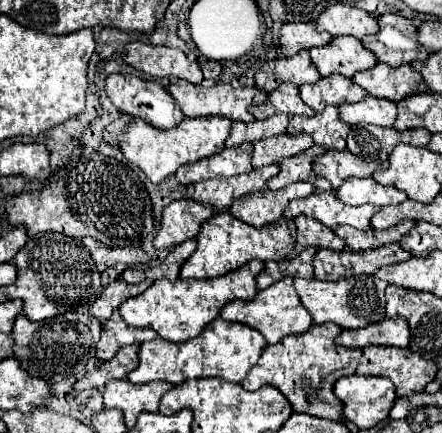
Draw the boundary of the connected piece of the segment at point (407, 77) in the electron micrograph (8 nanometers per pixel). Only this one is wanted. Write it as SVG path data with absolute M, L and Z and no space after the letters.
M379 62L371 70L357 72L353 76L353 82L357 82L363 90L367 90L369 96L387 98L393 102L423 92L423 78L411 64L389 68L387 64Z

